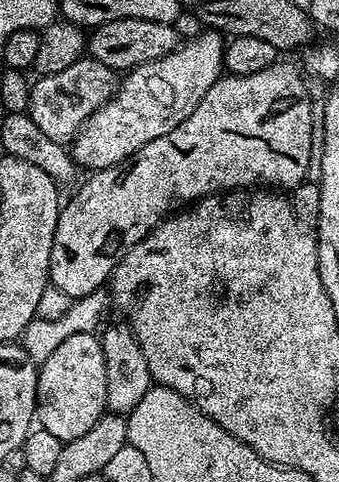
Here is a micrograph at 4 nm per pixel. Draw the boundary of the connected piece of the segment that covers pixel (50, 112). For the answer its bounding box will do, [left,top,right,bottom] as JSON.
[27,57,118,144]

